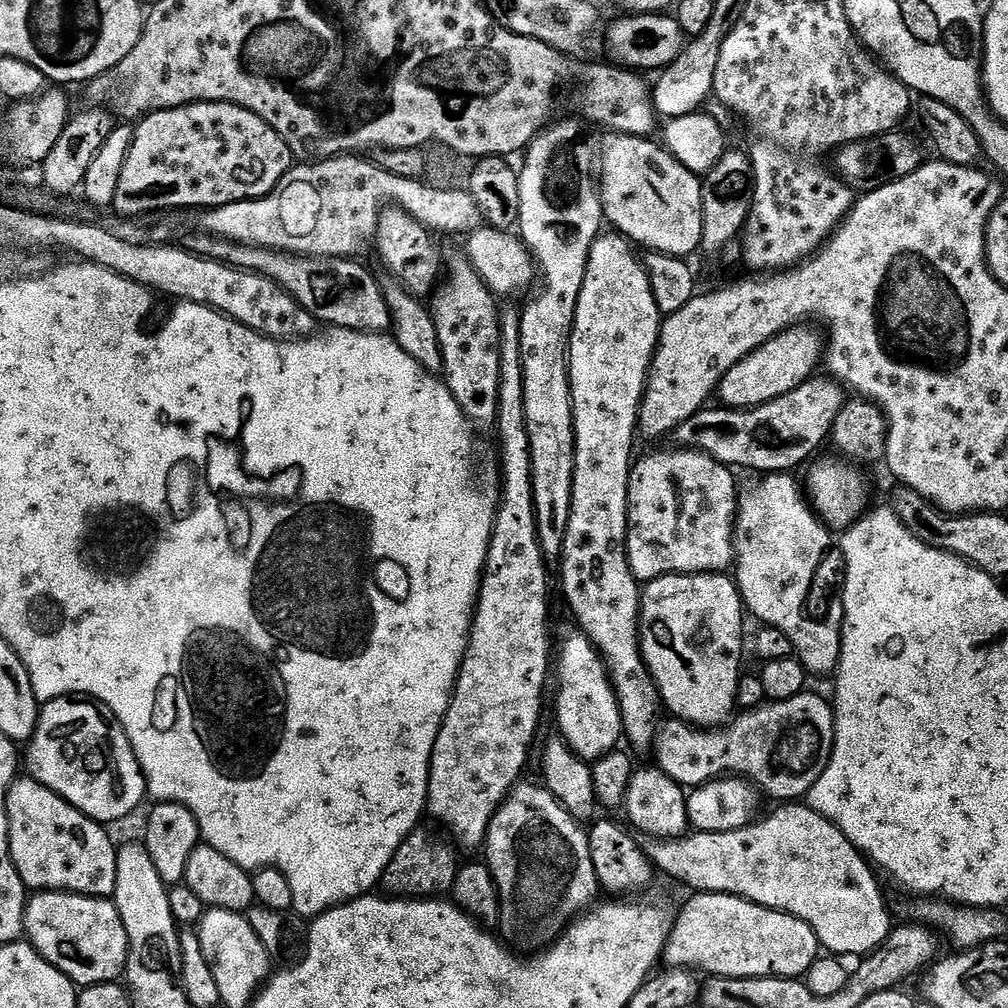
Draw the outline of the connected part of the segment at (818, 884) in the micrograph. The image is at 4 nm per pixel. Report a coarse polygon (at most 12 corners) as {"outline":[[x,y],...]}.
{"outline":[[807,803],[640,848],[697,893],[806,922],[863,958],[894,919],[869,861]]}

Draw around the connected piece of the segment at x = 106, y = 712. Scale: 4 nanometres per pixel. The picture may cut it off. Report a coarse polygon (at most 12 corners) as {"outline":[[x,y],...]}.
{"outline":[[99,700],[47,701],[31,779],[105,826],[146,800]]}

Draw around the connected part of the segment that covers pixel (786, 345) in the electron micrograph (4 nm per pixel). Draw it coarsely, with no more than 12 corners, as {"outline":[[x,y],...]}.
{"outline":[[793,326],[720,379],[719,403],[747,410],[817,375],[826,340]]}

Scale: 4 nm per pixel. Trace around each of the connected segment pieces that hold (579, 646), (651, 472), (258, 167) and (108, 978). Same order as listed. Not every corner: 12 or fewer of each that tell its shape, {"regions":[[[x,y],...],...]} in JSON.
{"regions":[[[596,645],[560,648],[559,735],[584,760],[617,751],[620,703]],[[704,452],[635,461],[637,581],[724,574],[733,469]],[[236,104],[135,125],[114,212],[261,200],[294,164]],[[36,892],[24,936],[77,986],[125,975],[108,898]]]}

